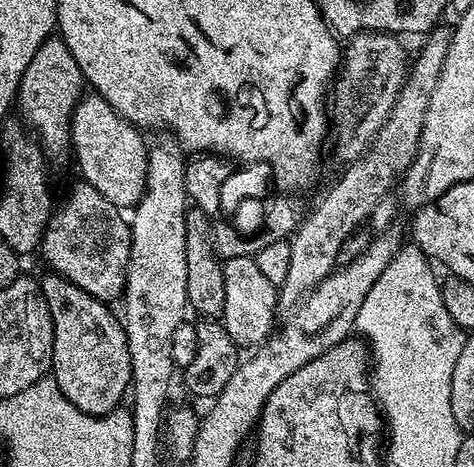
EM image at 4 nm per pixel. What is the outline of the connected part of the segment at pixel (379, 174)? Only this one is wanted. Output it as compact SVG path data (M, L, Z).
M437 28L421 41L425 42L421 44L416 58L414 54L410 73L405 77L404 87L396 97L396 107L390 112L386 124L382 124L375 142L361 158L355 158L343 167L344 175L321 196L320 203L313 210L309 209L305 213L295 234L290 238L290 269L286 280L282 280L278 287L277 307L299 306L319 282L326 280L326 276L337 269L344 241L359 226L363 227L367 223L378 200L403 179L418 152L422 120L426 120L426 108L430 104L434 84L438 84L438 76L442 72L451 39L451 33L447 29L444 31L444 28Z

